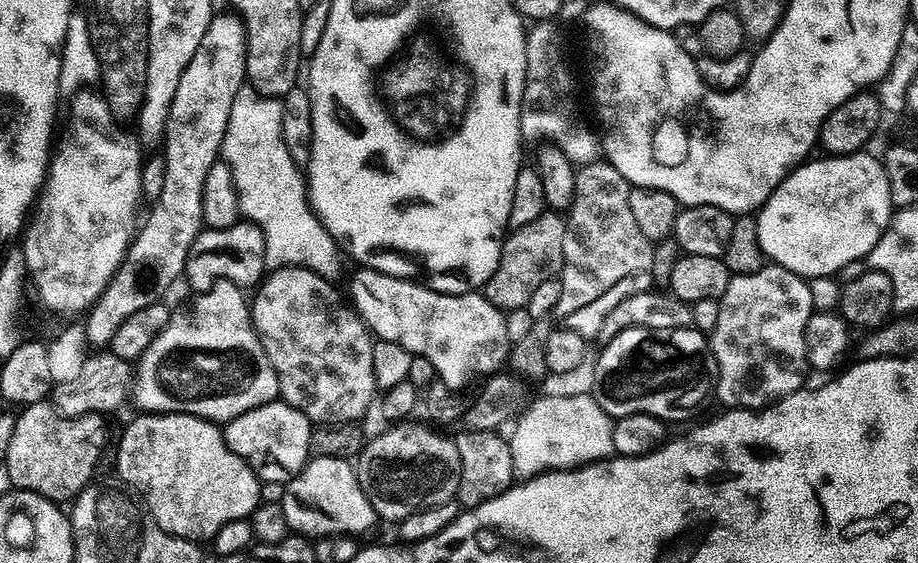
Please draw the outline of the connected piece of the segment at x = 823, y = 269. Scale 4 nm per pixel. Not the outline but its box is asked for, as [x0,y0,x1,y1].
[758,150,894,278]

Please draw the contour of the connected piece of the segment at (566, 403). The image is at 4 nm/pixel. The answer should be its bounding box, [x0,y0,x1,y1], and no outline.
[507,392,614,481]

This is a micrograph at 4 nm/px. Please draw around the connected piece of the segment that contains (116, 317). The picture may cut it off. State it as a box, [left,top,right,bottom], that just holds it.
[84,14,248,350]

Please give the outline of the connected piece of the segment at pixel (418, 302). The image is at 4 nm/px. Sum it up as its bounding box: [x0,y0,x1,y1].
[347,266,510,389]

